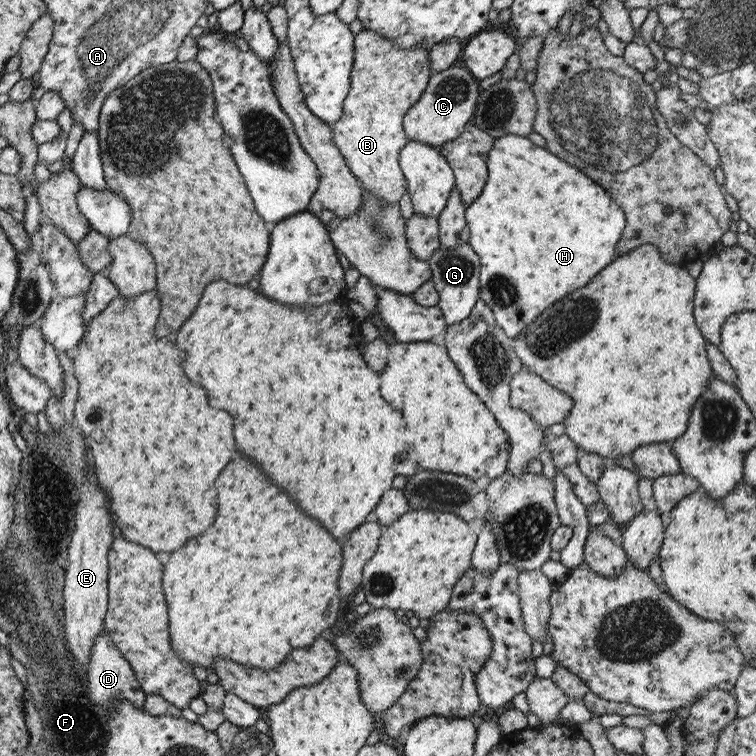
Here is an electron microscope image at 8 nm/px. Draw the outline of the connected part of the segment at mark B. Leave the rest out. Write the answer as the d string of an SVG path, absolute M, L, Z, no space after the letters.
M361 29L353 39L353 67L349 75L350 83L342 104L342 114L331 124L331 142L339 150L351 174L358 180L363 192L373 194L383 204L395 204L406 192L406 180L399 168L399 150L408 141L403 132L403 115L421 96L429 80L429 58L427 48L411 46L407 50L399 50L391 40Z

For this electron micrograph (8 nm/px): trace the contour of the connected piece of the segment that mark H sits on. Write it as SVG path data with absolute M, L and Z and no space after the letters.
M504 134L499 138L494 139L491 149L487 153L486 168L488 177L479 193L469 206L464 207L464 218L468 228L468 242L471 250L477 254L479 258L479 296L483 302L489 307L493 314L495 325L504 333L507 340L514 341L518 337L519 332L534 322L534 319L547 308L551 306L555 300L559 300L561 296L583 288L601 268L605 268L615 256L615 244L619 242L621 232L624 227L625 218L623 218L623 210L619 210L619 206L615 206L611 202L611 198L603 192L603 188L595 186L595 182L587 180L587 176L579 174L579 170L567 166L563 160L555 158L553 154L545 152L543 148L531 144L527 137L522 137L515 134Z

